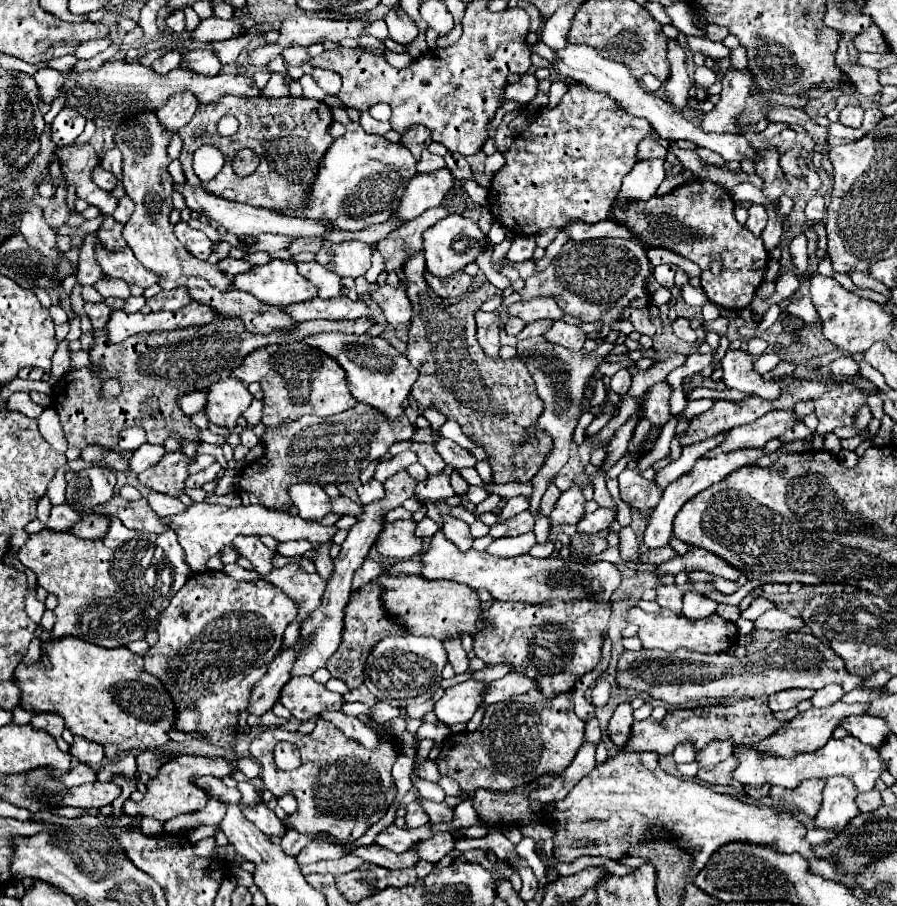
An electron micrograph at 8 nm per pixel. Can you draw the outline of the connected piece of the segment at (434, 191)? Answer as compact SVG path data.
M449 168L415 174L405 190L405 198L401 198L401 210L397 210L395 216L403 220L413 220L425 210L441 206L445 194L453 188L453 184L455 180Z

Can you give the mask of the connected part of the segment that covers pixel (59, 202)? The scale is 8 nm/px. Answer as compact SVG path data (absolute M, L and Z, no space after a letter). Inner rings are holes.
M57 186L49 206L43 210L43 216L45 216L45 220L49 222L49 226L53 230L61 228L65 224L65 218L69 218L69 214L71 214L71 210L69 210L65 200L67 200L67 188L65 186Z

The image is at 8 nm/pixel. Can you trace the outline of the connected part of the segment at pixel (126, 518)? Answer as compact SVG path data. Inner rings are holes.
M119 494L113 496L113 502L109 502L109 506L101 506L101 510L95 512L103 512L111 516L119 516L119 520L133 530L141 530L141 532L153 532L153 534L163 534L169 532L171 526L163 522L163 518L159 514L155 514L155 510L149 506L149 502L145 498L135 500L135 502L125 502Z

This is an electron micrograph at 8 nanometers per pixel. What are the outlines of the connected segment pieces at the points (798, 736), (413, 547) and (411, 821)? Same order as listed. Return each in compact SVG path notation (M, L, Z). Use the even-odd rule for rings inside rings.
M835 702L829 708L811 708L807 712L797 714L793 720L789 720L787 726L779 734L761 740L757 744L757 748L765 754L777 754L777 756L783 756L783 758L791 758L797 752L813 752L813 750L821 748L833 736L835 728L841 724L841 720L845 720L849 716L865 714L867 710L869 710L867 704L845 704L845 702Z
M397 520L395 524L383 526L375 546L381 556L391 562L403 562L419 556L423 550L423 538L415 534L417 524L413 520Z
M413 800L405 810L407 810L405 820L407 820L407 826L409 826L409 828L419 828L419 826L423 826L423 824L427 824L427 822L429 822L429 816L425 814L425 810L423 810L421 802Z

